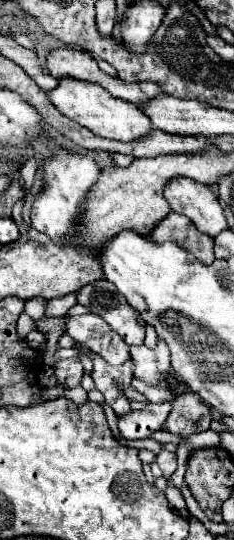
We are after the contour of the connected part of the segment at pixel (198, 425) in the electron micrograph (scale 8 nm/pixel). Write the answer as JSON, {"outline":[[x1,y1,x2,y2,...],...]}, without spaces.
{"outline":[[181,392,173,402,173,410,165,422,171,434,189,436,193,432,209,430,211,424,211,410,205,402,199,400,193,392]]}

